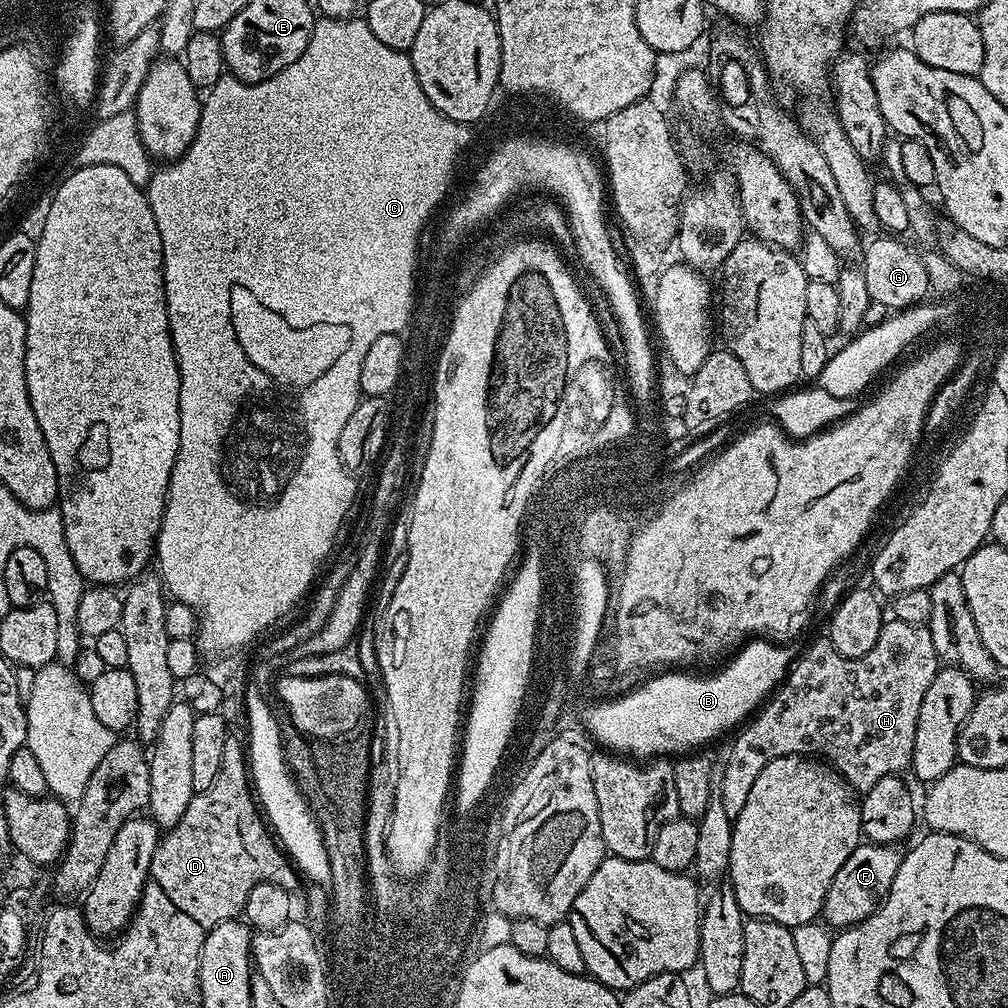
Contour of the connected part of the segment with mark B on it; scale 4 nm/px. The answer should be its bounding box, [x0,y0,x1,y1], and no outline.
[583,641,797,760]

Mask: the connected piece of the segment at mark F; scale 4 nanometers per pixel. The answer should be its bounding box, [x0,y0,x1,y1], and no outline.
[822,842,902,930]

